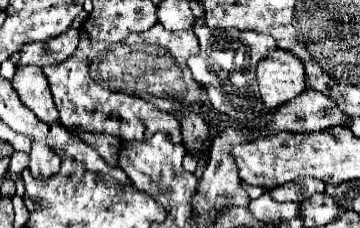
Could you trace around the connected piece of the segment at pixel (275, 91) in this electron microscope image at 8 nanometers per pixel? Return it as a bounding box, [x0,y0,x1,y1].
[258,50,306,110]

